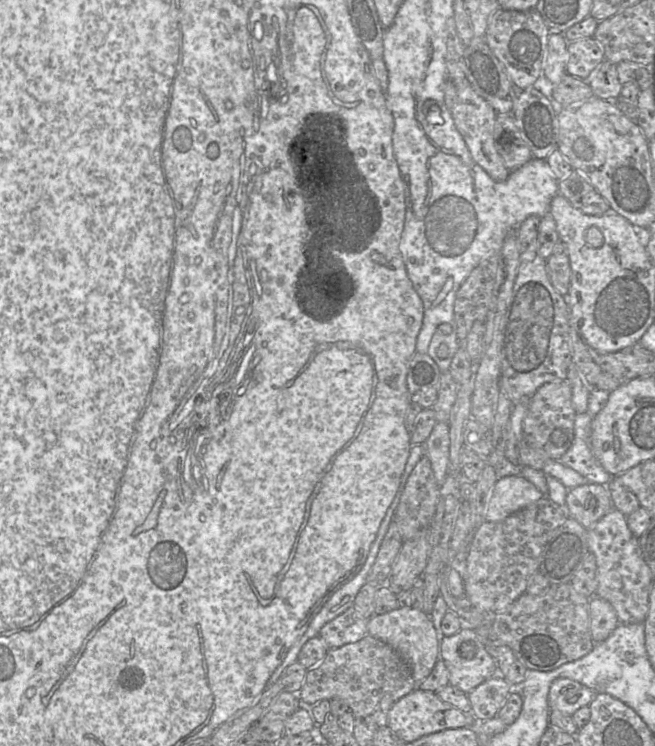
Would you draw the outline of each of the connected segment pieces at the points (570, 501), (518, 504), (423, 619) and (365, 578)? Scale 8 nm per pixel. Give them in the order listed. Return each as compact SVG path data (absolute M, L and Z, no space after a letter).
M587 483L569 489L566 496L567 514L587 529L593 527L613 508L606 485Z
M507 476L496 481L485 508L484 521L498 522L526 508L544 495L529 481Z
M399 607L381 615L373 615L368 621L368 635L393 647L411 669L416 684L429 676L440 659L440 639L430 617L419 609Z
M363 565L360 572L336 589L326 600L321 609L313 617L306 632L299 639L304 643L312 637L318 636L321 628L338 615L354 605L354 600L361 587L369 582L369 573L365 575Z

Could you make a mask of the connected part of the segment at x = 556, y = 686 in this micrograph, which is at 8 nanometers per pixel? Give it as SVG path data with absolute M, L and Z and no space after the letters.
M568 678L555 679L549 689L550 708L571 717L578 709L589 706L595 693L583 684Z

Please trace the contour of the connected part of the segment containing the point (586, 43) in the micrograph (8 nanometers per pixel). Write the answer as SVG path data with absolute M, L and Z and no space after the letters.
M594 37L568 42L569 60L566 66L568 75L586 79L603 61L605 56Z

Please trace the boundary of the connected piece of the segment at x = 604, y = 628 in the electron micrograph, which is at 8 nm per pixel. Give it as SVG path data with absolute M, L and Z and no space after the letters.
M589 597L590 631L595 644L610 636L620 624L613 606L606 600Z

